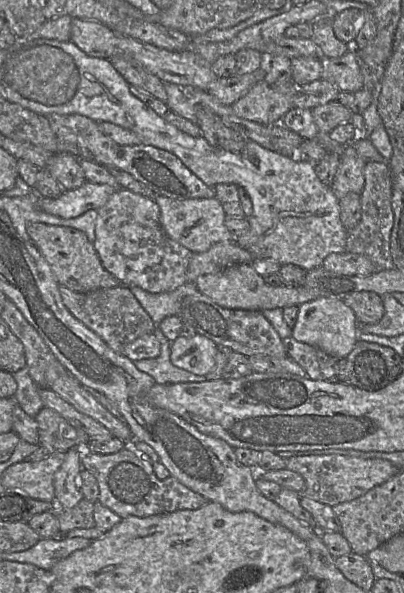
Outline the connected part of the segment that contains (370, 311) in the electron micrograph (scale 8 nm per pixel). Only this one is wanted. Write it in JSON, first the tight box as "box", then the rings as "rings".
{"box":[343,291,384,325],"rings":[[[361,291],[344,298],[343,303],[350,307],[360,325],[377,324],[384,315],[382,298],[375,292]]]}

